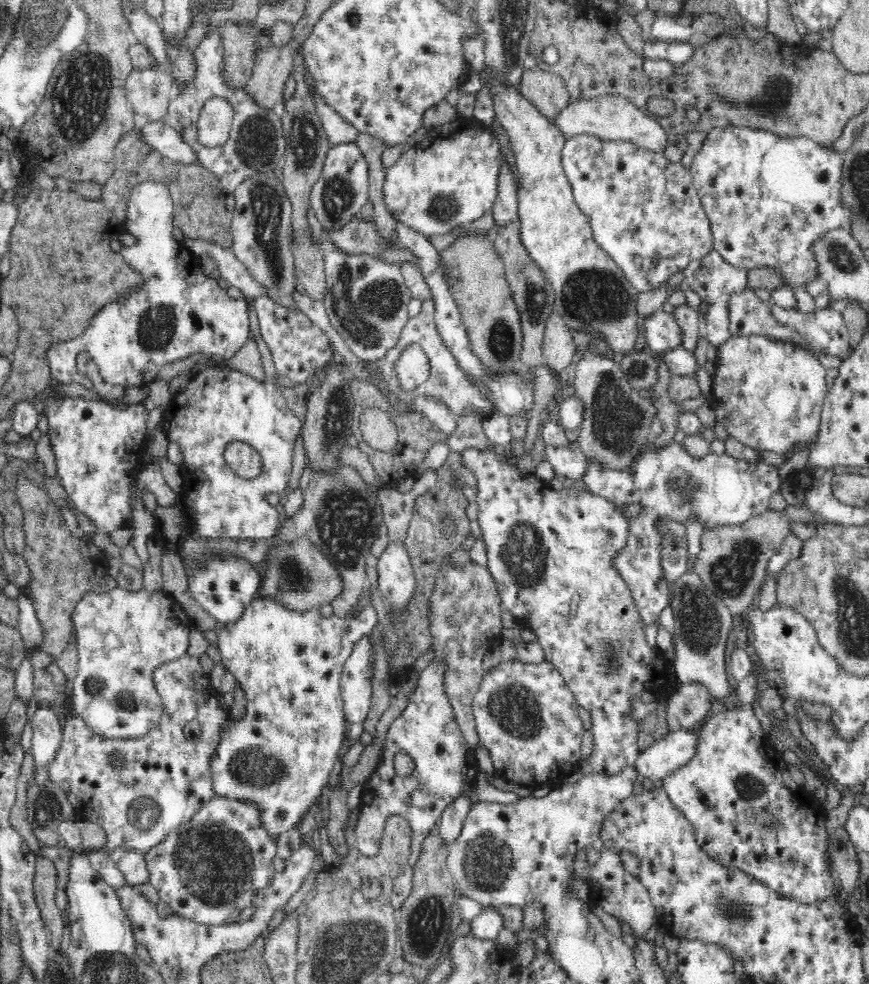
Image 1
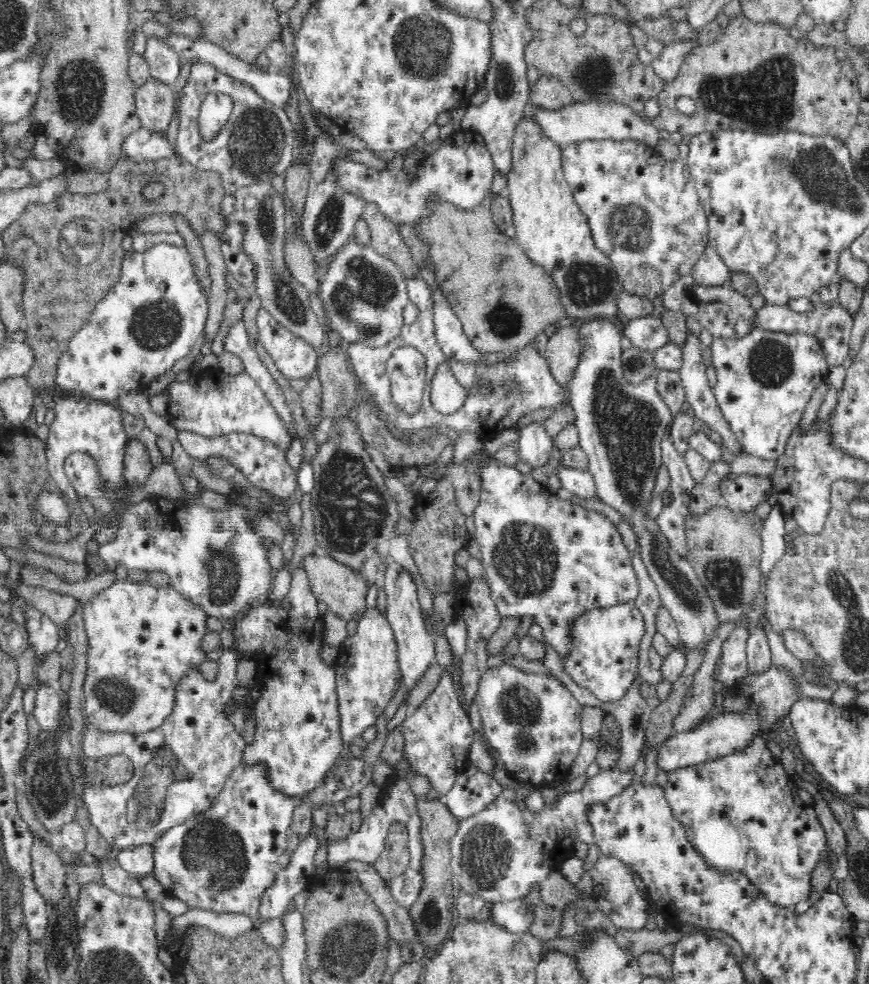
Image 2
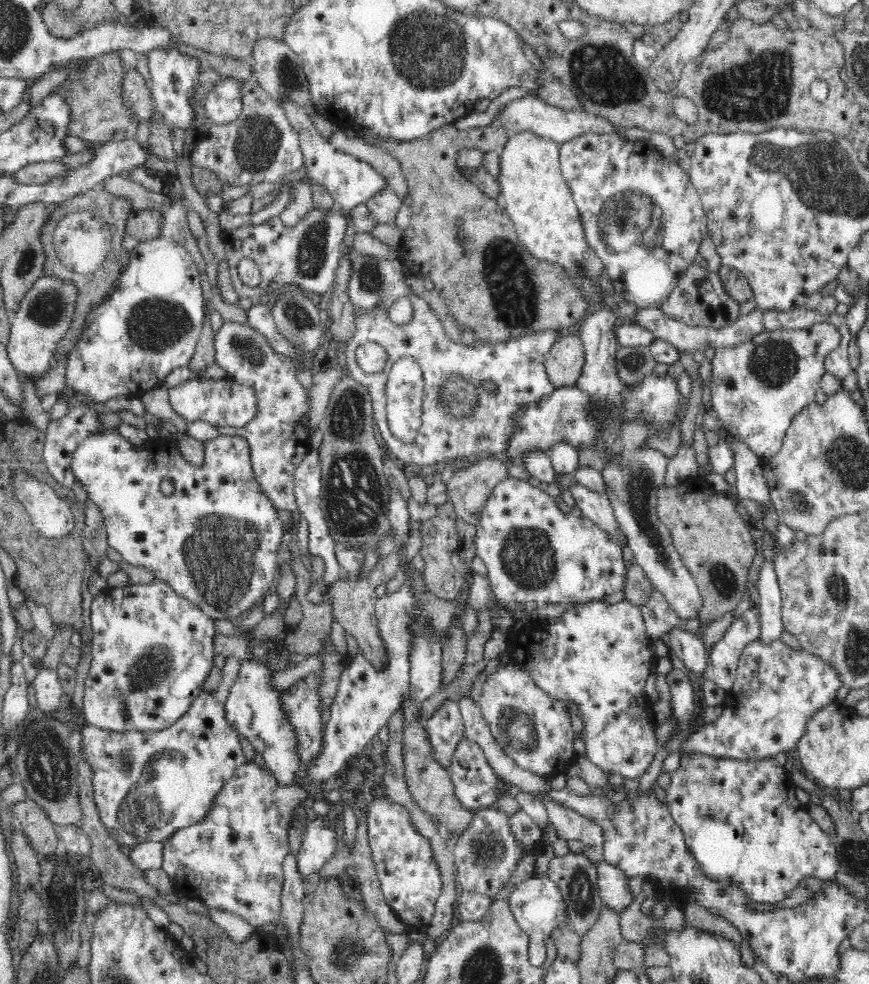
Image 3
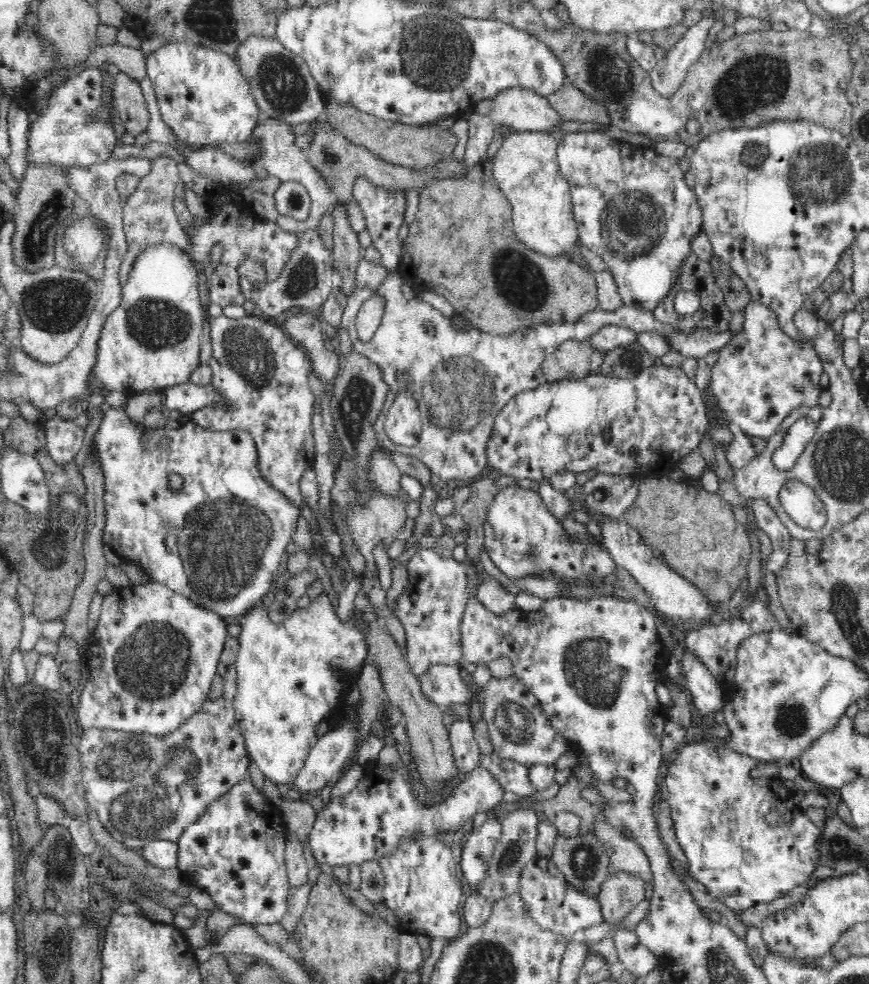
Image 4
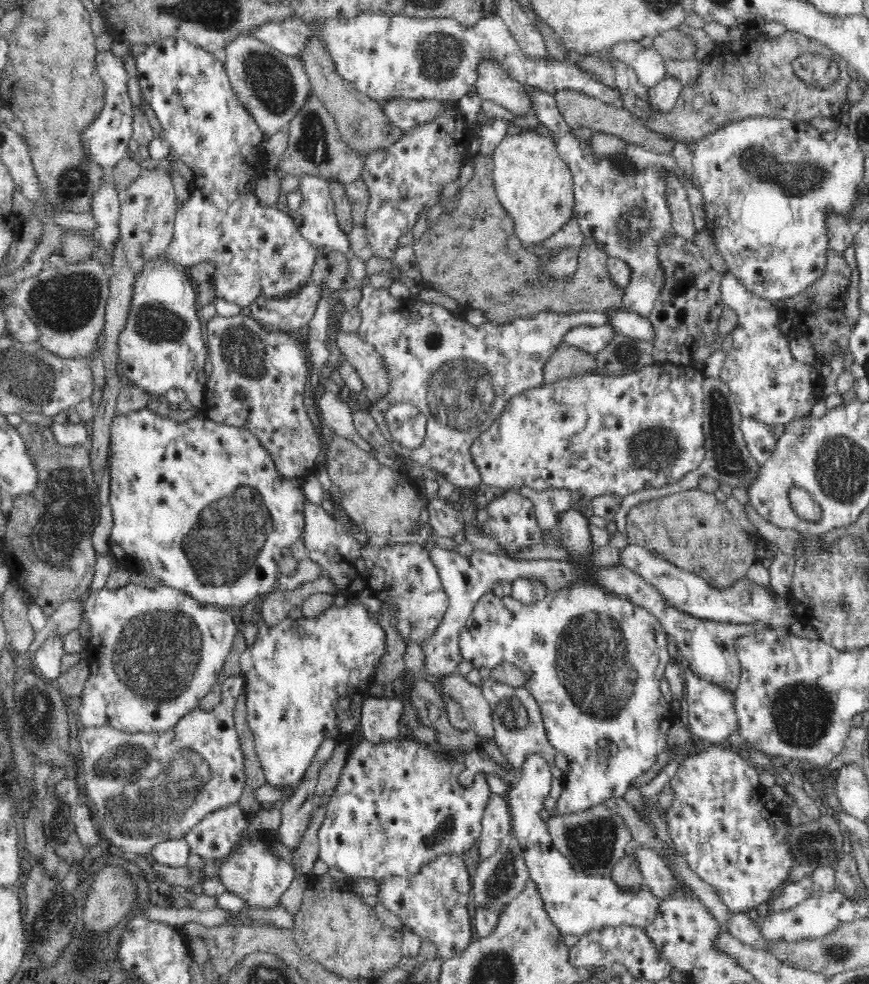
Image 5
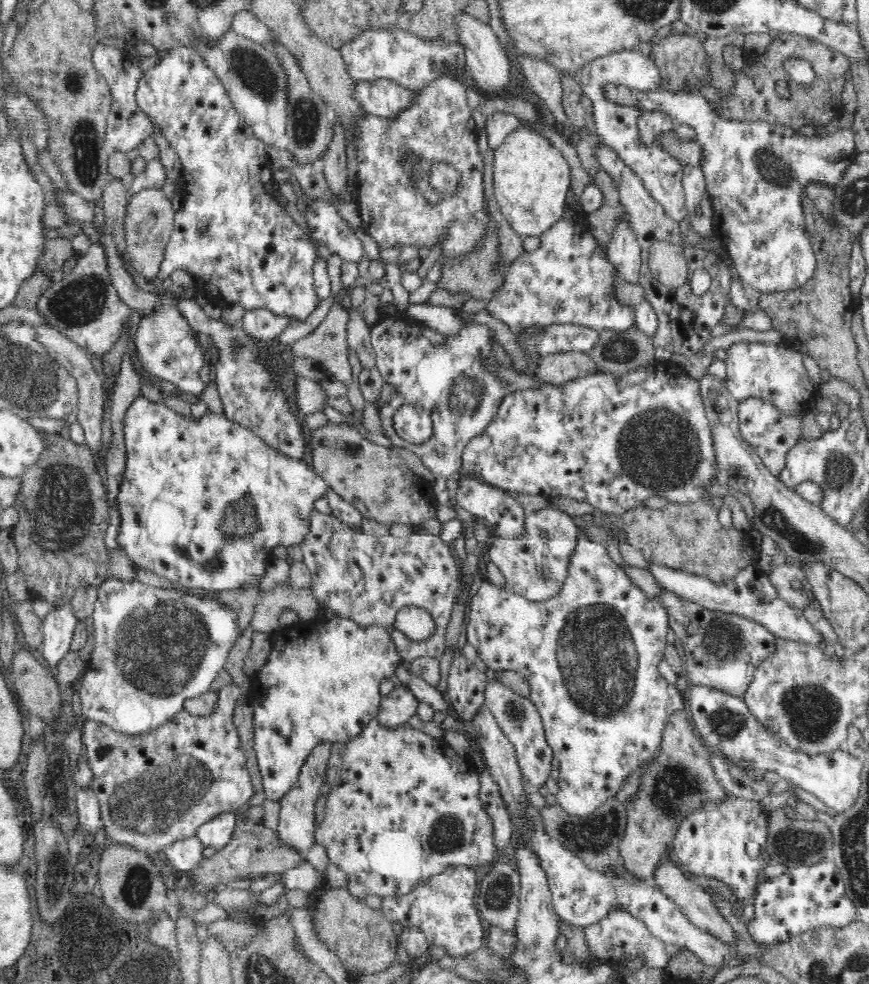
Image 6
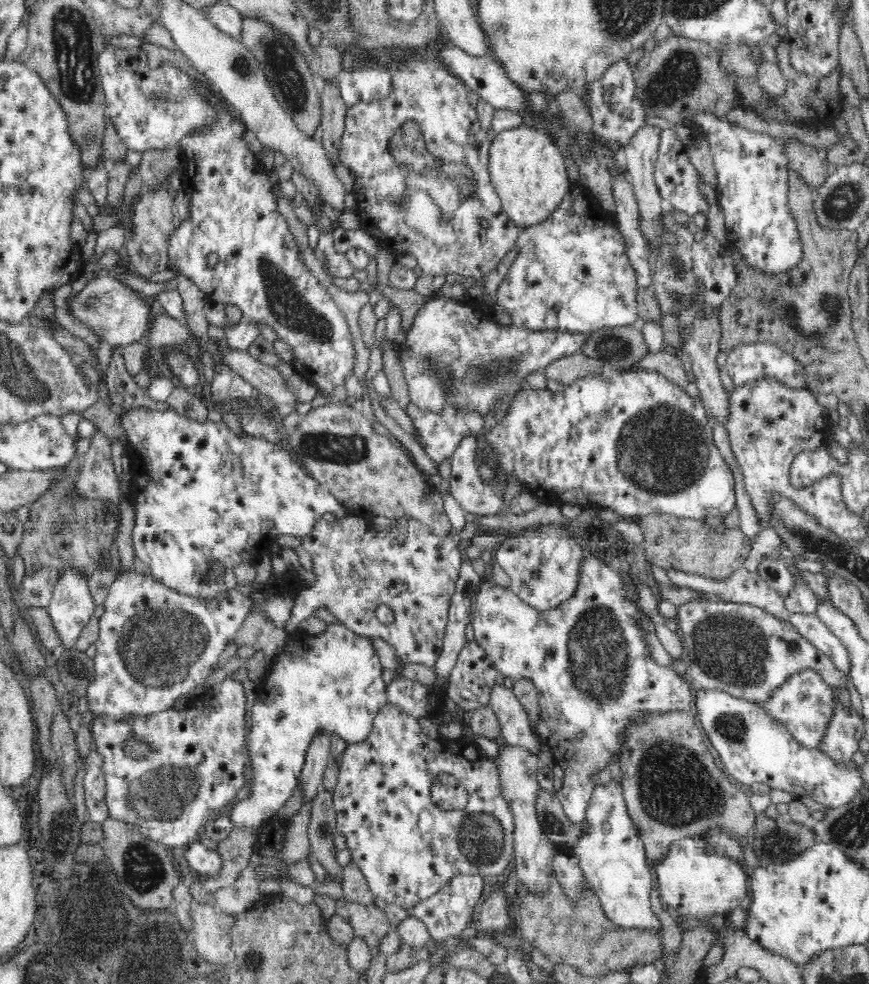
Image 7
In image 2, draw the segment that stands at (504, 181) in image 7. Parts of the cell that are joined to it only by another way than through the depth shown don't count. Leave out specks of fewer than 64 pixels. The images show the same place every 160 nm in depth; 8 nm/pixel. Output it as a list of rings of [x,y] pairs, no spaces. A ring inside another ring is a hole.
[[[522,116],[520,121],[516,123],[516,128],[513,136],[512,143],[512,171],[508,176],[508,185],[505,190],[505,195],[510,199],[510,204],[513,212],[513,223],[515,226],[515,242],[520,246],[522,252],[527,255],[527,257],[538,266],[541,266],[545,270],[545,273],[549,276],[551,280],[551,285],[559,294],[559,303],[561,304],[562,310],[564,310],[564,315],[566,315],[566,322],[574,325],[578,325],[583,322],[600,320],[609,320],[610,318],[617,318],[619,316],[618,310],[618,298],[620,294],[625,292],[623,282],[618,278],[618,273],[614,265],[612,265],[612,260],[610,257],[606,256],[602,250],[596,247],[593,236],[591,235],[591,228],[588,224],[588,219],[585,214],[580,210],[578,203],[576,203],[574,195],[572,194],[572,189],[565,180],[565,175],[563,174],[563,166],[561,165],[561,150],[558,144],[552,142],[552,139],[544,133],[542,127],[538,126],[531,116]]]

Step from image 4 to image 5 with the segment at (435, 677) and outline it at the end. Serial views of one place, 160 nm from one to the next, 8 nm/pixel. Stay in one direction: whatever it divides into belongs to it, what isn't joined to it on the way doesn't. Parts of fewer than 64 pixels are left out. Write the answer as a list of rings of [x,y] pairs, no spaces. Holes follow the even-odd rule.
[[[459,672],[446,673],[441,677],[433,680],[441,697],[445,700],[451,700],[461,706],[464,716],[470,723],[469,728],[476,731],[476,735],[480,737],[481,742],[484,740],[493,740],[493,728],[491,725],[491,708],[487,698],[481,693],[481,687],[471,684]]]

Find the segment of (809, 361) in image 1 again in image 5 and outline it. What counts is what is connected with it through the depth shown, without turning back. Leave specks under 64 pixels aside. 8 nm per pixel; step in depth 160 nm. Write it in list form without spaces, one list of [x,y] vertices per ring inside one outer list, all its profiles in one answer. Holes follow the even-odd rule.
[[[729,271],[721,276],[721,300],[735,310],[737,324],[732,330],[733,346],[726,352],[719,379],[729,388],[742,418],[751,418],[768,427],[784,424],[796,417],[804,417],[814,404],[825,397],[823,378],[812,363],[797,361],[789,349],[787,327],[779,327],[780,319],[775,303],[757,297]]]

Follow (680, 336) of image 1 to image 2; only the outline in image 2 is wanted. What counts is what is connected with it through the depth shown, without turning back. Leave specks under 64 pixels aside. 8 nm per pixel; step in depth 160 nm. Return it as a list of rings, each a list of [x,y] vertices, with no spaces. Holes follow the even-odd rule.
[[[659,315],[632,320],[623,328],[626,345],[654,353],[670,343],[670,334]]]

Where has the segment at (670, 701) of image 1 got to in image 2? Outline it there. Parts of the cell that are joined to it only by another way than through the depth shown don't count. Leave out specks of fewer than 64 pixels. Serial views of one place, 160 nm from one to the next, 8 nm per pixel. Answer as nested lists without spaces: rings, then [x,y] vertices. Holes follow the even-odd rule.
[[[734,622],[723,623],[718,630],[716,640],[710,642],[706,656],[693,676],[692,684],[685,692],[677,717],[673,720],[674,733],[691,731],[693,726],[709,718],[714,702],[716,702],[716,692],[719,686],[714,670],[721,656],[723,643],[735,628]]]

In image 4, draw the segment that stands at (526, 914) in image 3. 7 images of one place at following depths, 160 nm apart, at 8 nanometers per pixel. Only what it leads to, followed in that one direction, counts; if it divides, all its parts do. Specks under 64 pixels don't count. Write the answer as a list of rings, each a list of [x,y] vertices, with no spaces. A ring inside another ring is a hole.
[[[537,855],[531,865],[527,865],[519,878],[519,889],[523,907],[528,916],[542,929],[569,938],[577,930],[601,924],[598,896],[588,896],[572,888],[564,875],[560,874],[551,858]]]

